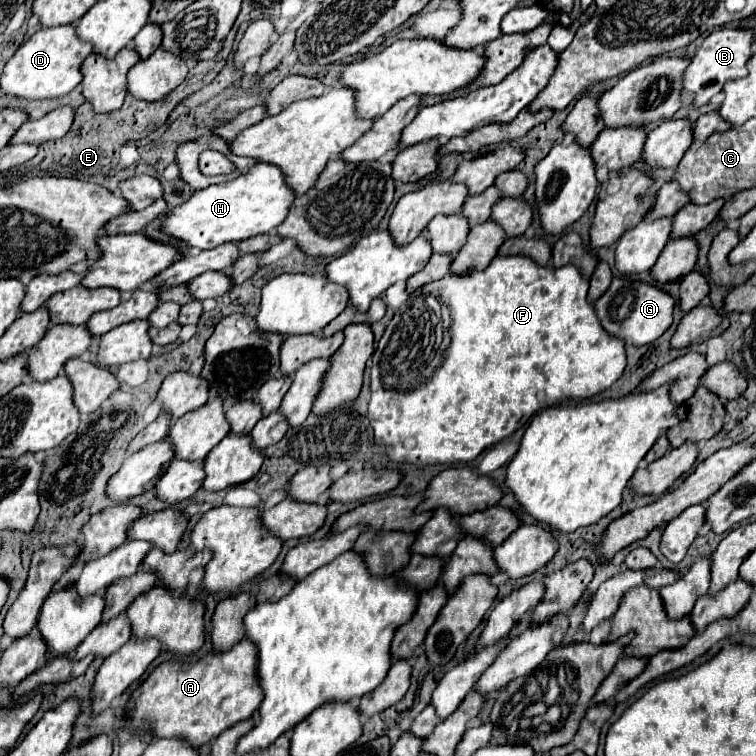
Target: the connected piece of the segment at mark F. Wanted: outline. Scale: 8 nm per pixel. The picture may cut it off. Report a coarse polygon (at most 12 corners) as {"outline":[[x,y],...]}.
{"outline":[[498,255],[372,355],[392,461],[470,463],[626,367],[590,281]]}

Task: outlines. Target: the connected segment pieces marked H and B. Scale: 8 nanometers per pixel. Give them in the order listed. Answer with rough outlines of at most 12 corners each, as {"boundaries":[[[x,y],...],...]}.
{"boundaries":[[[280,169],[194,191],[160,229],[214,249],[270,233],[294,191]],[[716,29],[684,73],[706,105],[728,79],[746,77],[752,29]]]}

